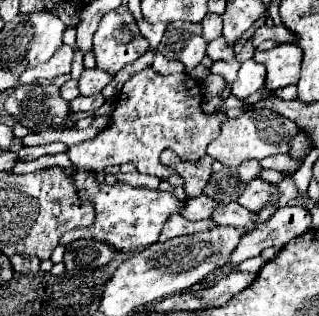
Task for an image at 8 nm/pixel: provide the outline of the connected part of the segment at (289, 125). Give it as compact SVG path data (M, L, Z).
M251 109L243 113L241 117L227 119L221 125L221 135L207 147L207 155L211 155L215 161L221 161L227 167L237 167L239 163L247 159L261 161L263 157L271 157L277 153L289 151L289 141L297 133L297 123L277 115L271 109Z

